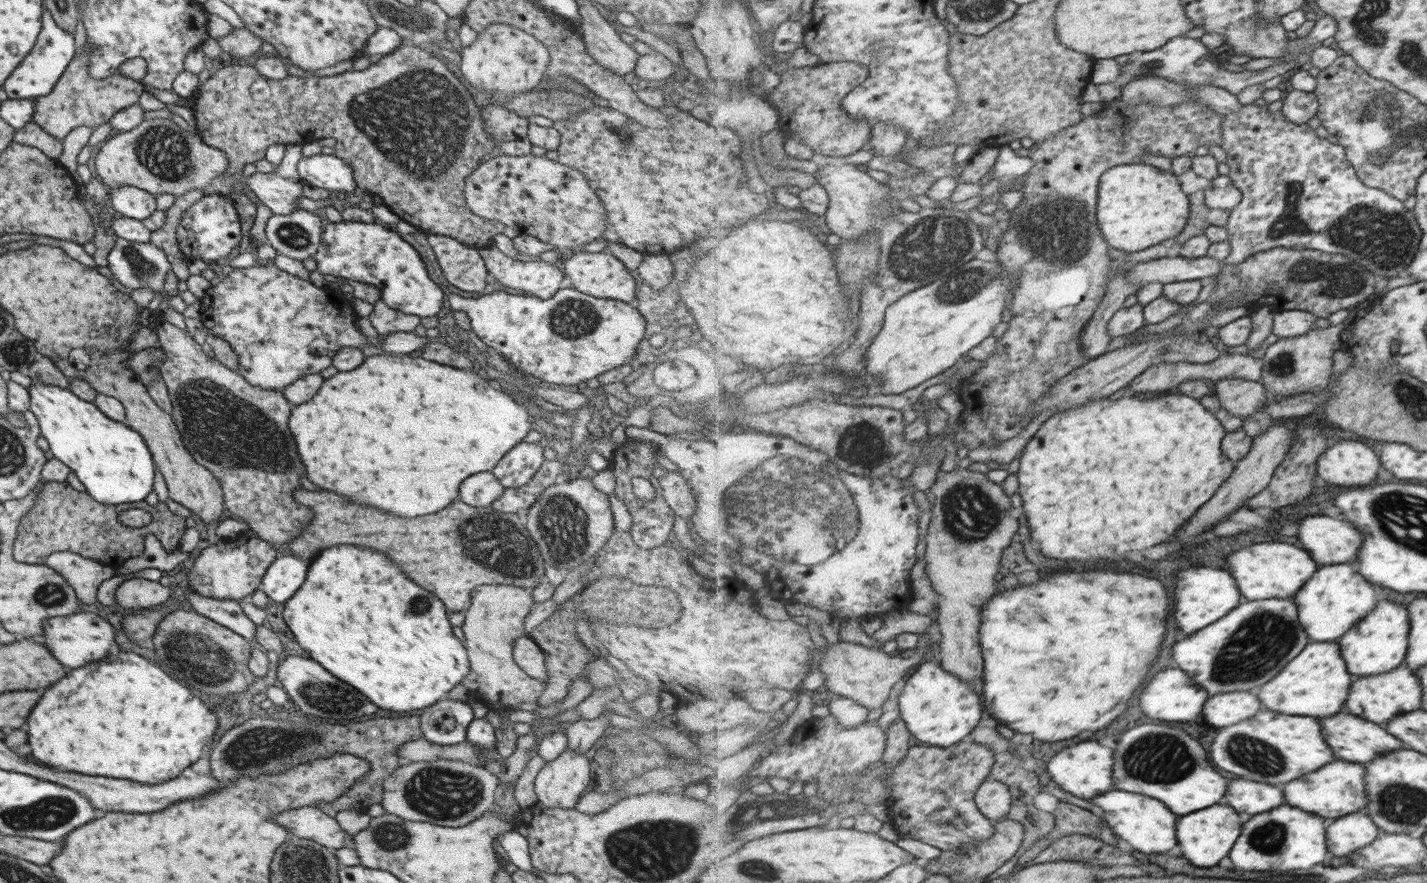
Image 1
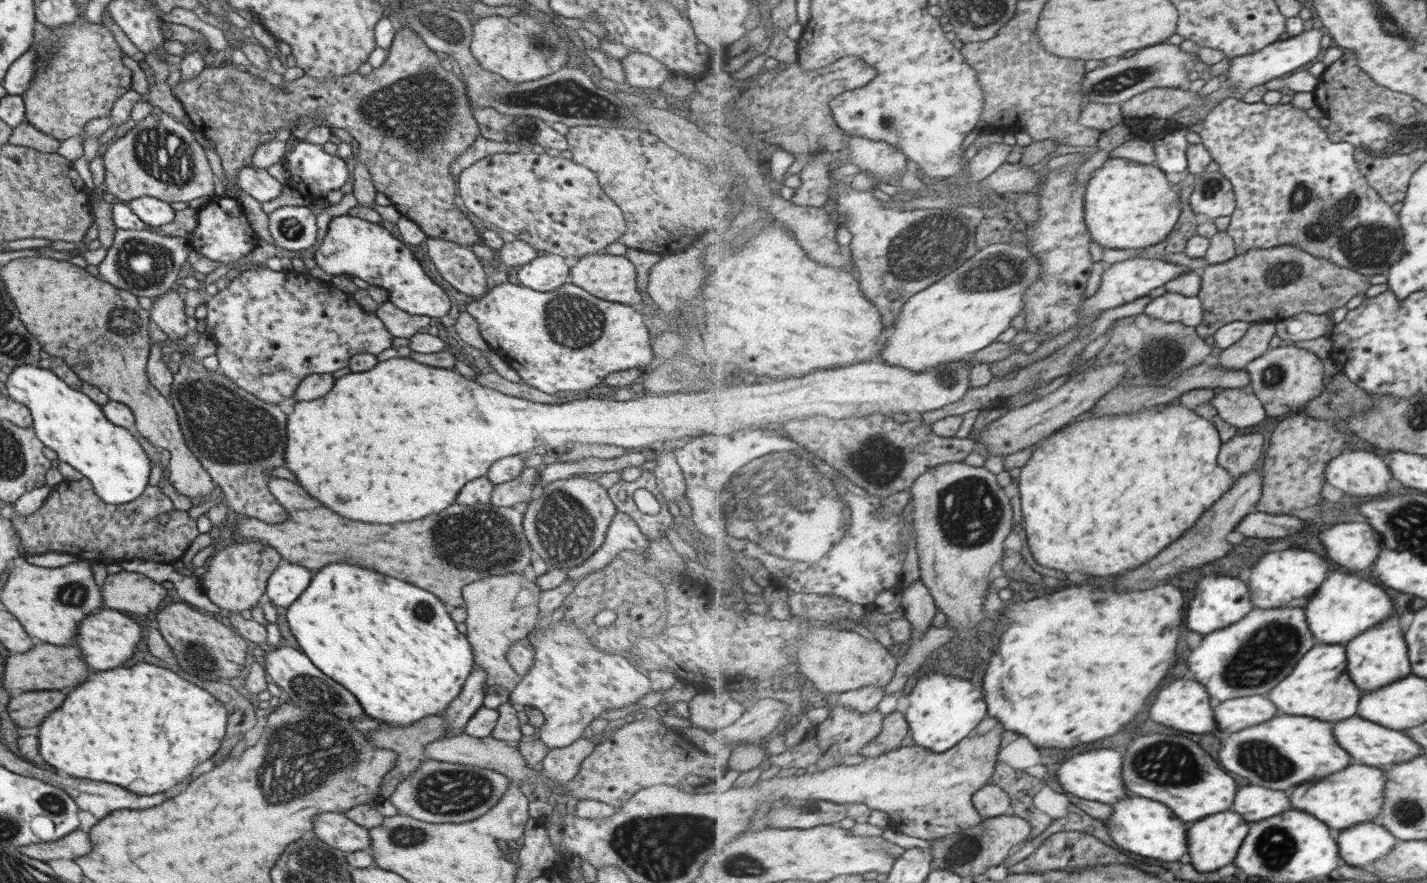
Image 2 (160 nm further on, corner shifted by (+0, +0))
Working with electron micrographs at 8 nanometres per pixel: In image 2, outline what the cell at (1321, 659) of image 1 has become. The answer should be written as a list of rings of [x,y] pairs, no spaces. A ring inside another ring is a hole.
[[[1315,646],[1299,664],[1289,678],[1269,692],[1269,698],[1281,706],[1285,714],[1313,716],[1325,722],[1339,722],[1357,714],[1361,690],[1349,680],[1347,674],[1347,648],[1345,646]]]

